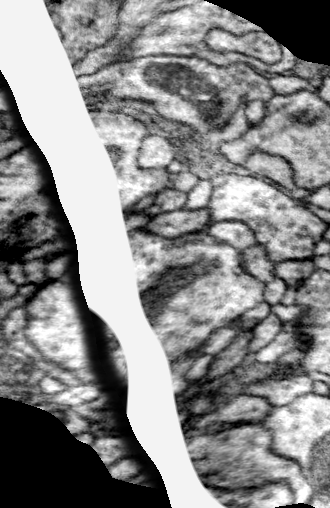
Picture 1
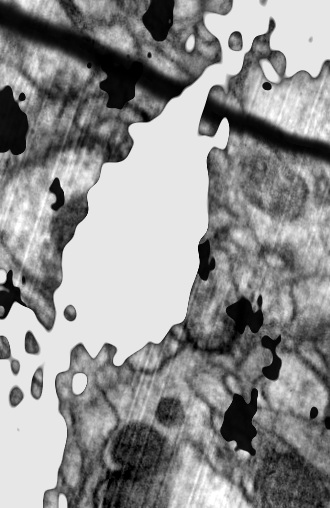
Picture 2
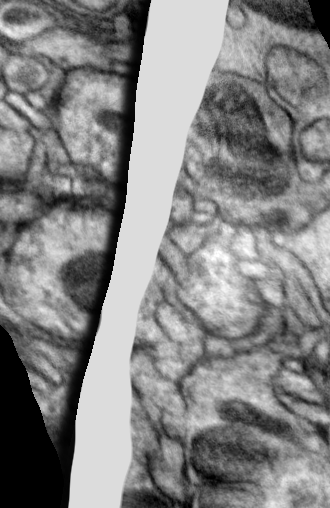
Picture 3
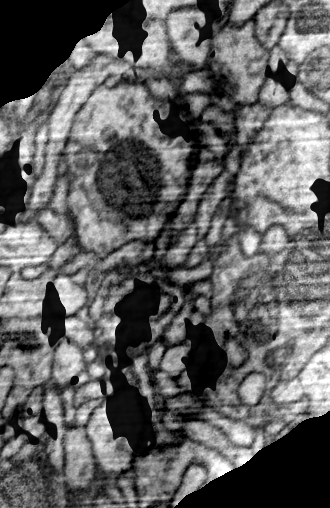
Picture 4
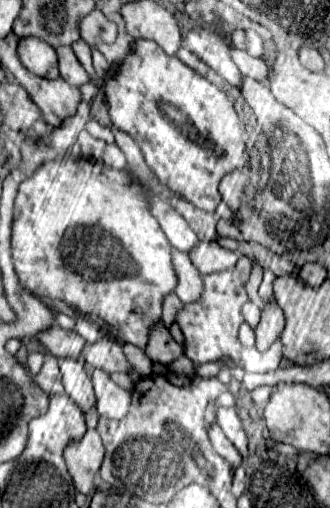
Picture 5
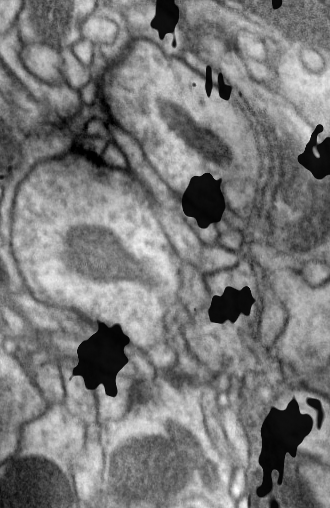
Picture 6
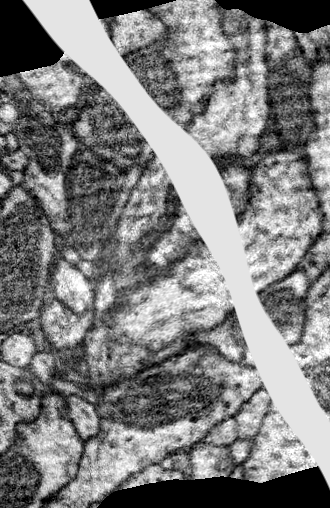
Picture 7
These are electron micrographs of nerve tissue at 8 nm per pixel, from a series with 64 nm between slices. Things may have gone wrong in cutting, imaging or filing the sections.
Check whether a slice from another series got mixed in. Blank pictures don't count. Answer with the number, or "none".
7

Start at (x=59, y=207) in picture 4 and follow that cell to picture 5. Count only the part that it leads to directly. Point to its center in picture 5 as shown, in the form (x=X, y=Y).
(x=89, y=331)

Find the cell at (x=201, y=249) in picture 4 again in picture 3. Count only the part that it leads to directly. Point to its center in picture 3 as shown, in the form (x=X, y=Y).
(x=181, y=206)

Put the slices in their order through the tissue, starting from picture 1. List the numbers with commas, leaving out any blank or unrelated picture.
1, 6, 5, 3, 2, 4

